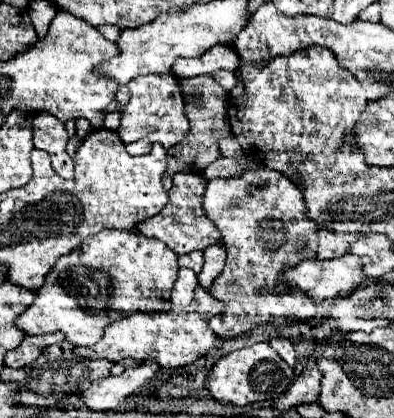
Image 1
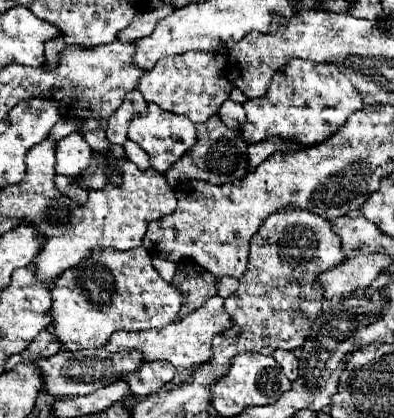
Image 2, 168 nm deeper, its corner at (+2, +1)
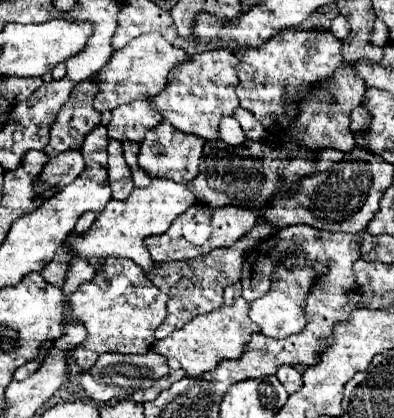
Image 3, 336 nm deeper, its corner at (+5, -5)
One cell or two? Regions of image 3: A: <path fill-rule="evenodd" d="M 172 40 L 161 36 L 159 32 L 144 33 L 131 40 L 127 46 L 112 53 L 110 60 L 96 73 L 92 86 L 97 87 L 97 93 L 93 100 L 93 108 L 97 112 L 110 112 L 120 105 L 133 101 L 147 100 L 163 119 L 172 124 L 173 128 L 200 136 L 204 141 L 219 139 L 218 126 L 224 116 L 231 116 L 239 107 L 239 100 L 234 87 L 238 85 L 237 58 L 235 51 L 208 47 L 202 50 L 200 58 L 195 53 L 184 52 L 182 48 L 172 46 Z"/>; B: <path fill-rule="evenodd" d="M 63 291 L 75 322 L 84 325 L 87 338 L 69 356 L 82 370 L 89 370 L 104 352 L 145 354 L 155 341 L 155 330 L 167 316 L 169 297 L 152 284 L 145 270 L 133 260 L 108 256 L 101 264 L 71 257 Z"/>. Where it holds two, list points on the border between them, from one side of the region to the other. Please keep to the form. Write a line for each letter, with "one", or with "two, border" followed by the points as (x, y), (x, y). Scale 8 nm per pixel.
A: two, border (191, 54), (167, 74), (165, 86), (156, 95), (149, 96), (146, 99)
B: two, border (96, 265), (96, 270), (91, 278), (80, 283), (66, 298)

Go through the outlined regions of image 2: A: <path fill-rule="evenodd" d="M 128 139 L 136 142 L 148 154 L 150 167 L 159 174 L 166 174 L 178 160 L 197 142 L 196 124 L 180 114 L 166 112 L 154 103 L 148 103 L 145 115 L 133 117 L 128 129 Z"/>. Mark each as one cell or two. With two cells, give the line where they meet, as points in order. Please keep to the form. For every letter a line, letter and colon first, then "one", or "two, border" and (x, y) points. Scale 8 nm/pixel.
A: one

